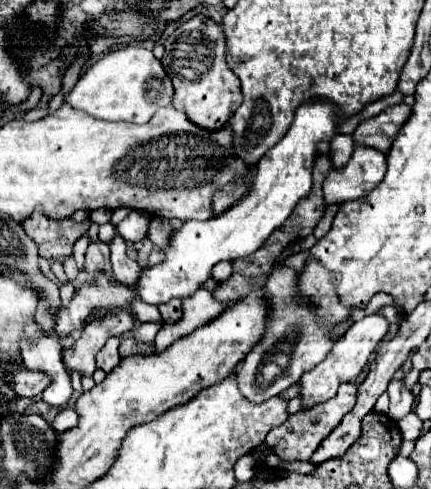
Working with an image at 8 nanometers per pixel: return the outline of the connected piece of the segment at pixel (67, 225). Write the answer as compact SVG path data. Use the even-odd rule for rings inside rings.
M38 206L22 222L22 226L24 226L26 234L38 244L38 250L40 250L42 258L64 262L68 256L72 256L74 242L88 232L90 222L88 220L74 222L72 218L52 220Z

